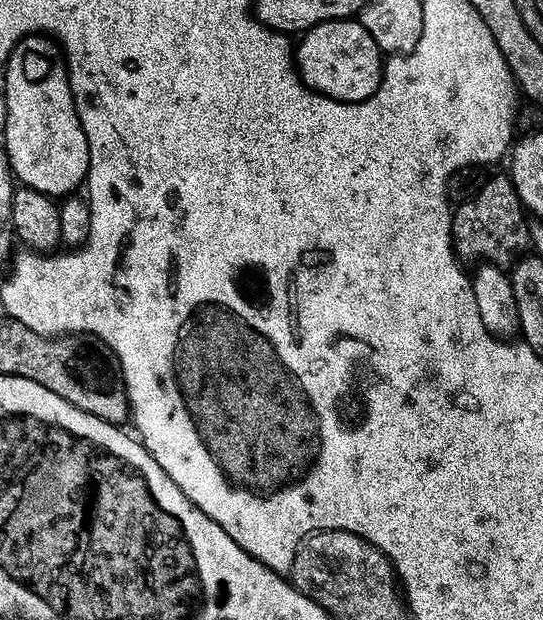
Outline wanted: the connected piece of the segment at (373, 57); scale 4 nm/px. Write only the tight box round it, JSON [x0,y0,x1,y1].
[296,17,384,103]

